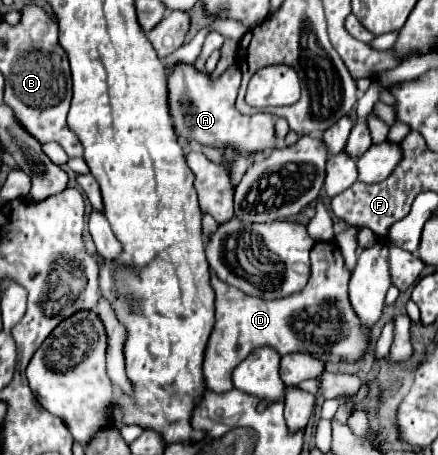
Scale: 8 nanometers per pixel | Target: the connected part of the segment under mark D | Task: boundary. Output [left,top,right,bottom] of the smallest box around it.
[204,242,370,392]

